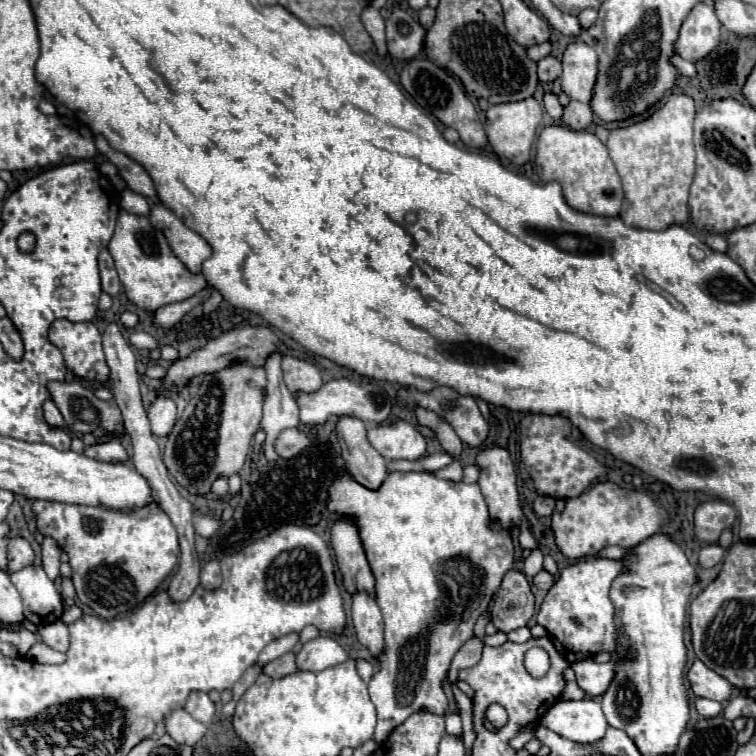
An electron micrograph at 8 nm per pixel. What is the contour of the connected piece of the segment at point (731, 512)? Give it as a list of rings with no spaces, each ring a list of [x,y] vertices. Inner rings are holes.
[[[721,499],[701,503],[695,509],[695,535],[703,543],[717,543],[721,531],[731,527],[735,519],[735,509]]]

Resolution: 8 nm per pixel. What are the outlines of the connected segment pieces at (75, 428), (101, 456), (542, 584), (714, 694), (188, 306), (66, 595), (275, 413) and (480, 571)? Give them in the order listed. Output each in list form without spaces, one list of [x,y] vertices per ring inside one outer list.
[[[73,379],[73,381],[51,381],[47,383],[47,389],[51,393],[51,399],[55,401],[57,409],[61,411],[65,419],[65,427],[71,433],[91,433],[97,427],[103,427],[107,433],[115,433],[117,437],[123,435],[123,417],[119,413],[119,407],[115,405],[113,399],[101,401],[95,397],[93,389],[87,387],[85,383]]]
[[[113,439],[109,443],[99,443],[99,445],[91,445],[85,449],[85,455],[97,461],[107,461],[107,463],[125,463],[129,461],[129,455],[125,451],[125,447],[121,445],[119,439]]]
[[[543,569],[543,571],[539,571],[535,577],[533,577],[533,585],[537,587],[537,589],[551,589],[551,585],[553,585],[553,577]]]
[[[699,659],[689,669],[689,681],[691,681],[691,689],[697,697],[707,697],[707,699],[713,699],[719,703],[727,701],[731,697],[731,691],[733,691],[733,685],[725,677],[711,671]]]
[[[209,287],[203,289],[201,293],[197,293],[195,297],[183,301],[183,303],[171,303],[171,305],[165,305],[165,307],[157,309],[155,315],[153,315],[153,325],[161,327],[161,329],[169,329],[169,327],[177,325],[187,311],[191,311],[197,303],[205,301],[207,297],[209,297]]]
[[[63,577],[61,587],[63,587],[63,593],[61,593],[61,597],[63,597],[63,605],[65,605],[65,609],[69,609],[69,607],[73,605],[73,599],[75,599],[75,589],[73,589],[73,583],[71,583],[67,577]]]
[[[275,351],[265,361],[267,371],[267,399],[263,405],[263,429],[285,429],[299,425],[299,407],[289,393],[283,371],[281,371],[283,353]]]
[[[391,473],[387,475],[387,479],[383,481],[383,485],[377,491],[371,489],[363,489],[363,485],[359,485],[357,481],[351,481],[351,475],[341,475],[335,479],[335,485],[331,485],[331,505],[329,511],[333,513],[355,513],[355,519],[359,521],[359,533],[363,533],[363,547],[367,549],[367,559],[371,561],[371,571],[375,575],[375,599],[377,605],[381,607],[383,619],[385,619],[385,647],[383,653],[377,657],[377,673],[371,677],[369,681],[369,695],[371,701],[377,709],[377,729],[375,729],[375,741],[383,743],[387,741],[389,733],[401,725],[411,713],[427,709],[429,713],[435,715],[445,715],[449,701],[447,695],[443,693],[443,679],[447,677],[447,671],[451,667],[451,659],[453,655],[473,637],[473,625],[477,621],[477,617],[489,607],[495,591],[501,585],[501,579],[507,571],[511,571],[515,565],[515,551],[513,551],[513,537],[507,529],[491,529],[491,517],[489,517],[489,509],[485,507],[485,499],[481,495],[481,489],[477,483],[471,483],[469,487],[459,481],[445,481],[445,479],[437,479],[431,473]]]

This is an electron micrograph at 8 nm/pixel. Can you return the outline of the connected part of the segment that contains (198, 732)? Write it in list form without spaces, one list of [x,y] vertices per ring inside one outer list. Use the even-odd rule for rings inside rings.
[[[177,709],[167,717],[167,733],[179,743],[195,745],[205,735],[205,731],[207,727],[195,721],[185,709]]]

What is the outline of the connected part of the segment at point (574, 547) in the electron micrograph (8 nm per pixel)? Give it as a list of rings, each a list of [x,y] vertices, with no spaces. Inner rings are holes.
[[[597,483],[587,493],[567,499],[561,513],[553,513],[553,535],[559,551],[569,559],[591,557],[607,545],[631,549],[657,533],[667,523],[667,511],[657,507],[645,493],[623,489],[617,483]]]

